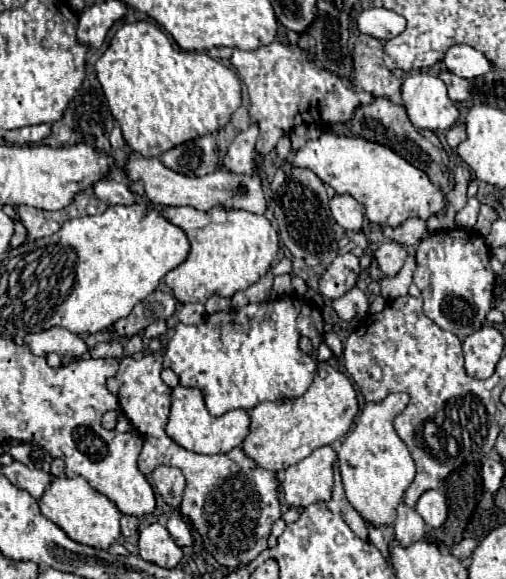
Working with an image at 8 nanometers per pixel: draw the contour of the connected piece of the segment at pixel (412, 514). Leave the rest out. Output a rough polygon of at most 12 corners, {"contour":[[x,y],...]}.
{"contour":[[401,501],[393,525],[395,537],[407,547],[423,537],[425,521]]}

